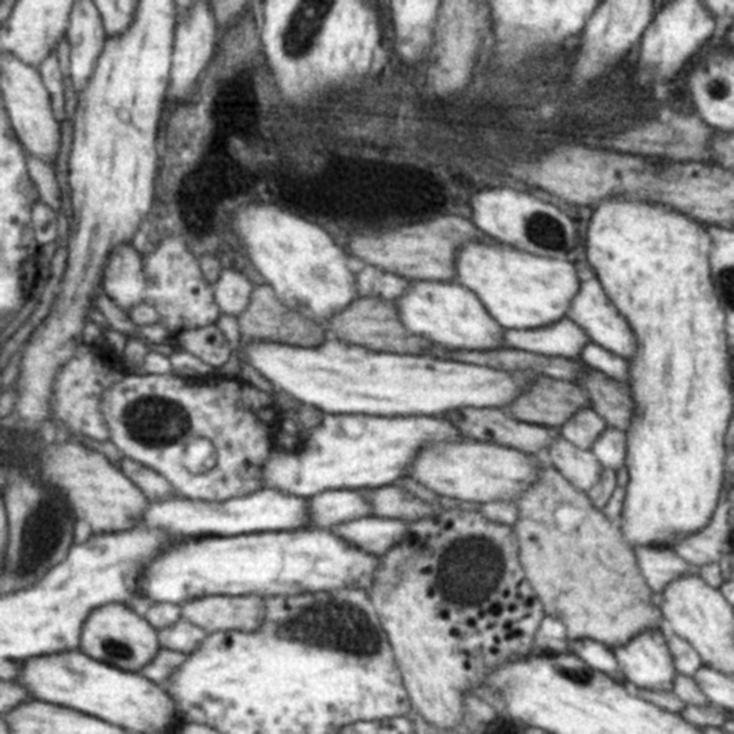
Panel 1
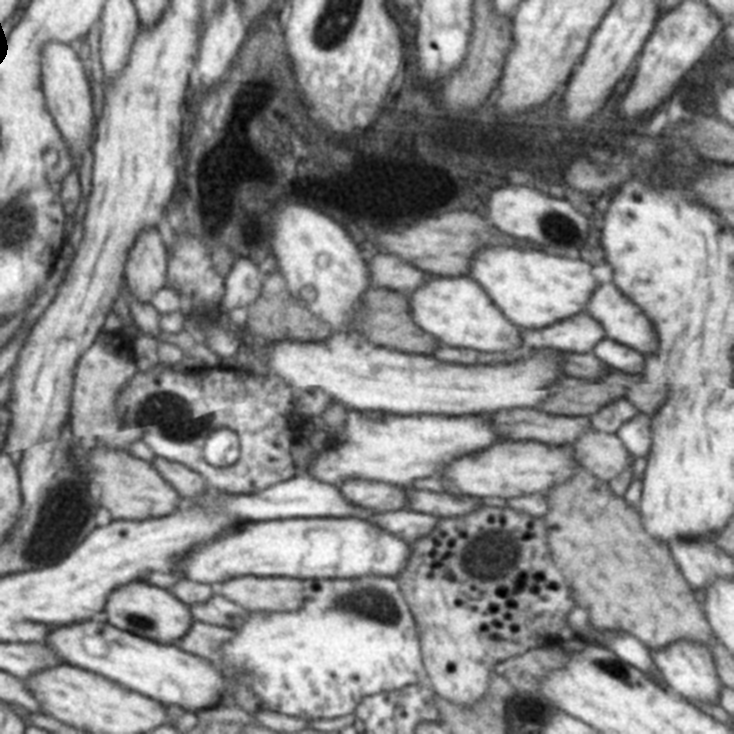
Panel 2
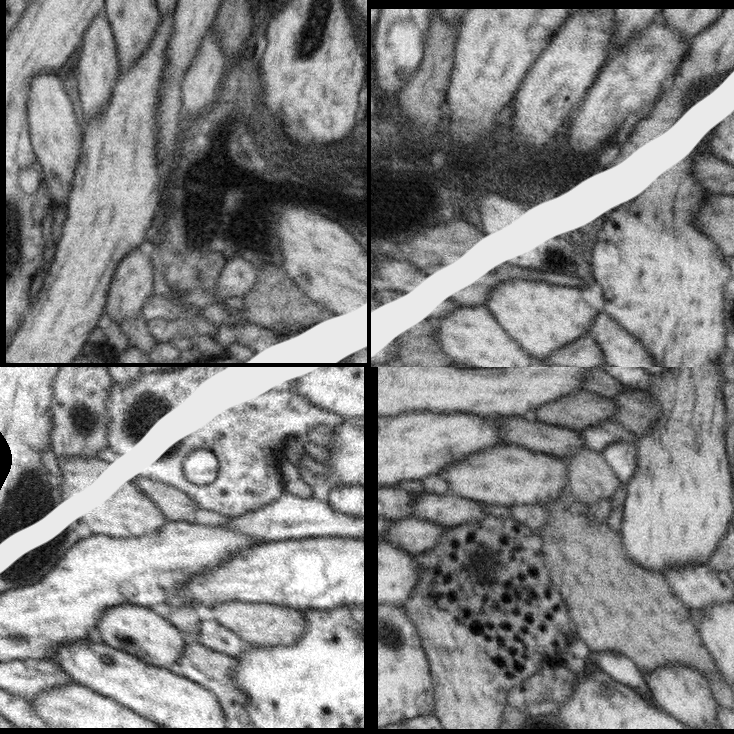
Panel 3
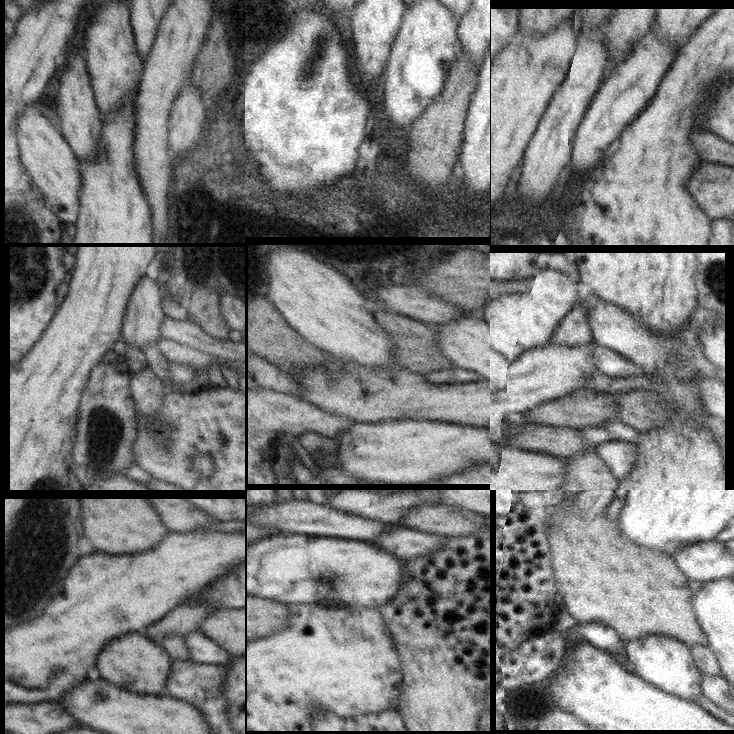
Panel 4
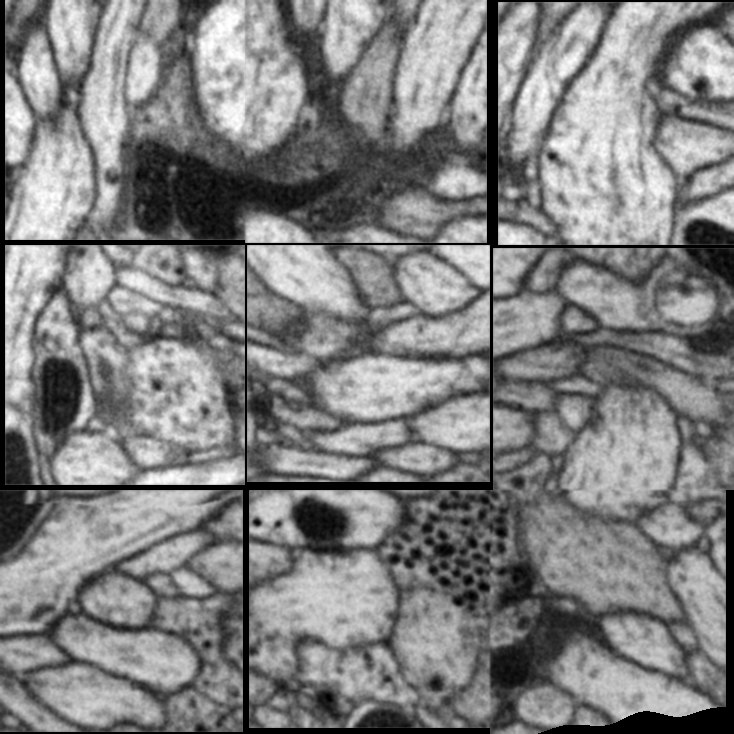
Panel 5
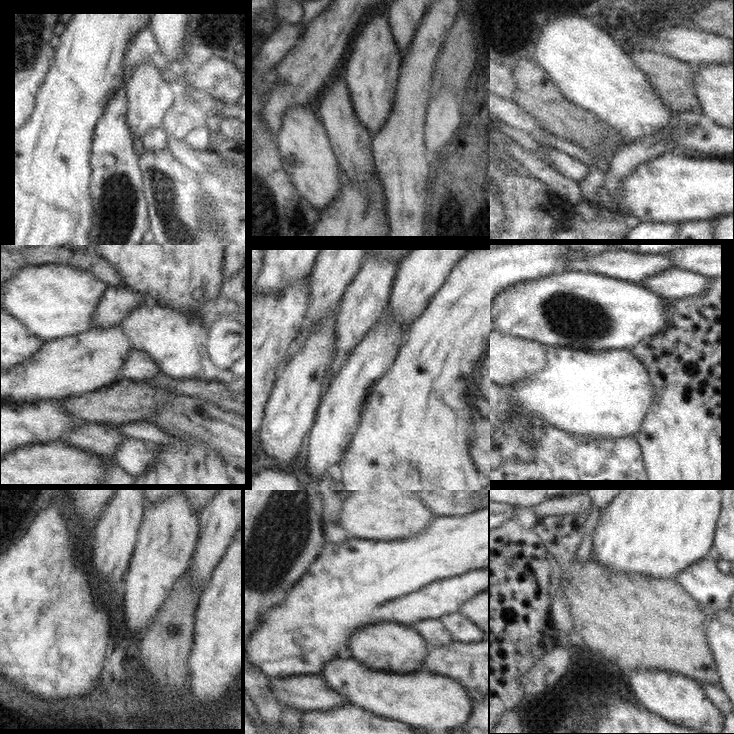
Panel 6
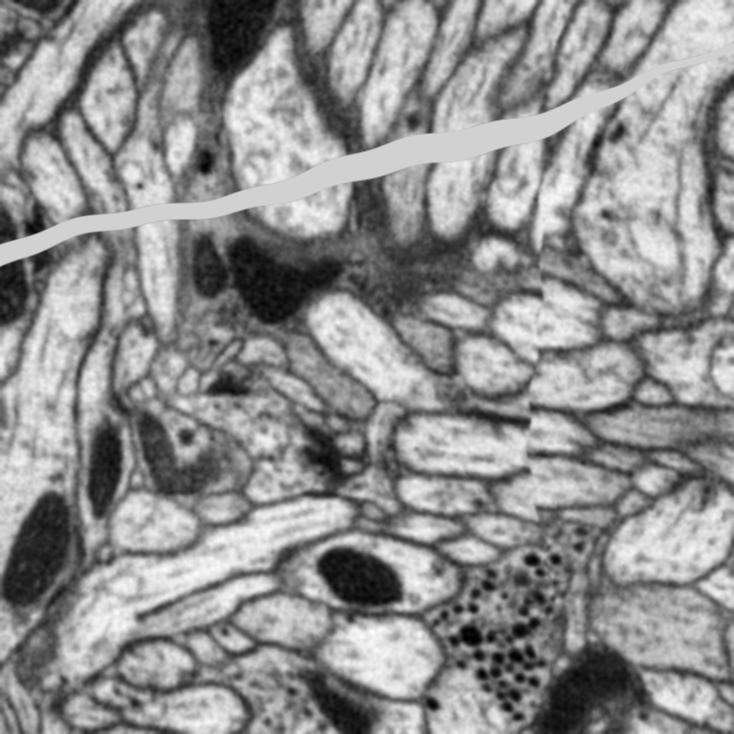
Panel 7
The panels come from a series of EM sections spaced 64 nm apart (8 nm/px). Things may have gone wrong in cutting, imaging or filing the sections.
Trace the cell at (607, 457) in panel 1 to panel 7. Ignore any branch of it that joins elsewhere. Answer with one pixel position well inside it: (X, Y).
(653, 480)

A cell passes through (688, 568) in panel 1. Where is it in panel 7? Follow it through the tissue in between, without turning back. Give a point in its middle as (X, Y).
(731, 592)

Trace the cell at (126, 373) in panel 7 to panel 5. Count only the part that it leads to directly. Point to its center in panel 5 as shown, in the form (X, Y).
(89, 274)

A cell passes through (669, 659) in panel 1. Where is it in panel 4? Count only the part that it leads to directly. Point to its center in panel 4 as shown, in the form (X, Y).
(665, 664)

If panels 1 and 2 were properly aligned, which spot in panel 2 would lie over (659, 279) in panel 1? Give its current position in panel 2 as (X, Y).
(681, 280)

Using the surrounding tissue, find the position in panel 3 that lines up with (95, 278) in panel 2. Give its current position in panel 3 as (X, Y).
(74, 296)

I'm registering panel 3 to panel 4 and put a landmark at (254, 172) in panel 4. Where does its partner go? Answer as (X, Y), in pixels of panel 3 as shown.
(273, 148)

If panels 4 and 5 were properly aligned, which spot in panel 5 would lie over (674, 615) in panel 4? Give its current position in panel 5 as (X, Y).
(644, 583)

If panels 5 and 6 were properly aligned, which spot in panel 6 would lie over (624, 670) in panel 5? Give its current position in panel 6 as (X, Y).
(652, 722)

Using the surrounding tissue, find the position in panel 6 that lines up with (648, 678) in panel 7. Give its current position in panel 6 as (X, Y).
(639, 684)

